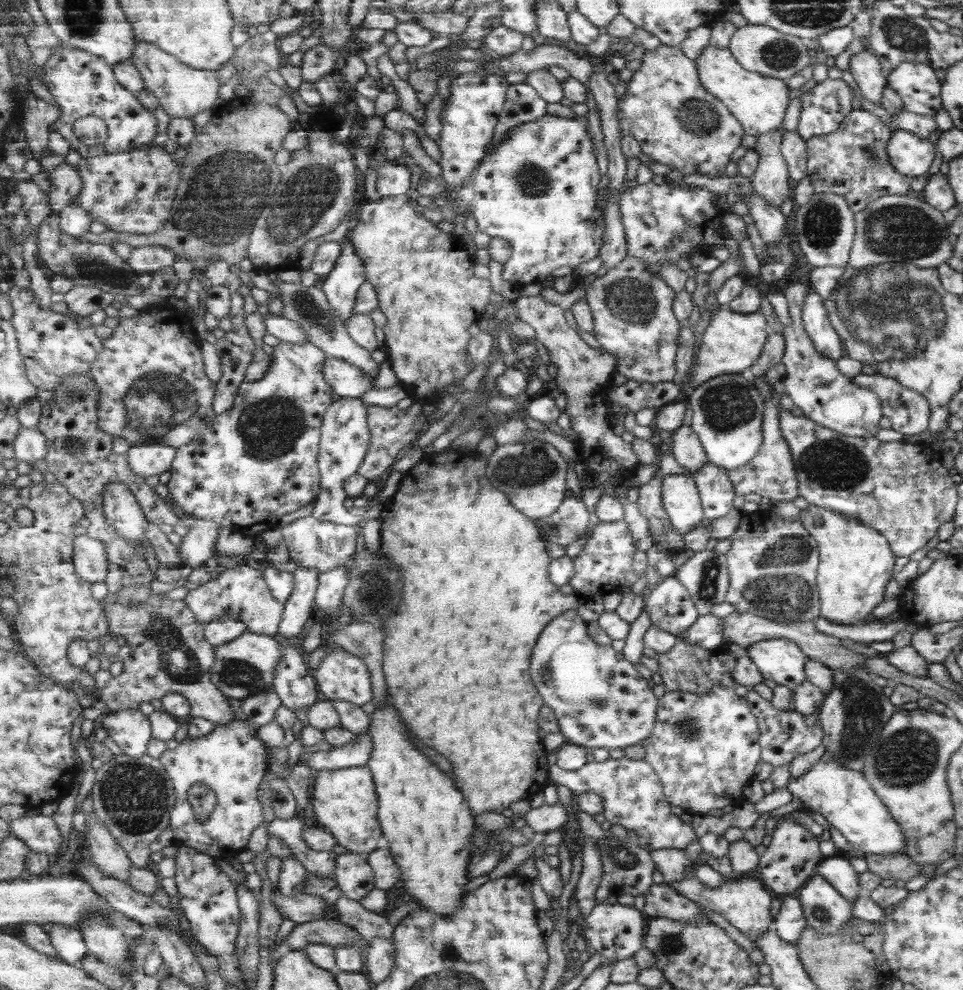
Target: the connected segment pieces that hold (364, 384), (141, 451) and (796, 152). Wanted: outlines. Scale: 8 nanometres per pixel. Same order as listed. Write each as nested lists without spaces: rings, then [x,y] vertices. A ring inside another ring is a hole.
[[[338,357],[326,360],[326,379],[341,397],[362,398],[374,389],[374,377],[364,369]]]
[[[152,442],[152,444],[136,444],[131,447],[128,454],[132,470],[148,478],[171,472],[177,459],[177,452],[178,449],[174,446]]]
[[[797,130],[784,132],[780,150],[786,161],[793,183],[802,180],[804,176],[808,176],[808,167],[806,167],[806,160],[808,160],[806,141],[798,134]]]

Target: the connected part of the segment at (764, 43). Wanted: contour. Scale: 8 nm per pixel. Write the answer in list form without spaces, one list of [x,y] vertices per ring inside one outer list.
[[[749,24],[737,28],[727,48],[733,52],[742,68],[748,69],[749,72],[784,80],[795,76],[812,62],[812,52],[799,36],[786,34],[764,24]]]

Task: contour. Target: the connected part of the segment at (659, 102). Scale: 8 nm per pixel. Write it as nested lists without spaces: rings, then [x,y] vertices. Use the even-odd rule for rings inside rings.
[[[662,44],[657,49],[648,50],[642,61],[640,70],[635,72],[627,86],[624,98],[620,96],[620,119],[624,136],[634,133],[640,139],[644,153],[652,156],[656,162],[677,168],[684,175],[722,176],[730,162],[730,156],[742,144],[745,128],[741,121],[729,111],[723,101],[702,85],[696,61],[681,46]]]

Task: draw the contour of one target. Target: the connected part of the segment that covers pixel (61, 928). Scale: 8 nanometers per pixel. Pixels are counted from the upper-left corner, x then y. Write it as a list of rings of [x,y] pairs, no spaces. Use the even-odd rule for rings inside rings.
[[[68,924],[49,925],[52,943],[60,951],[62,959],[68,964],[80,965],[86,956],[90,955],[90,947],[86,937],[79,927]]]

